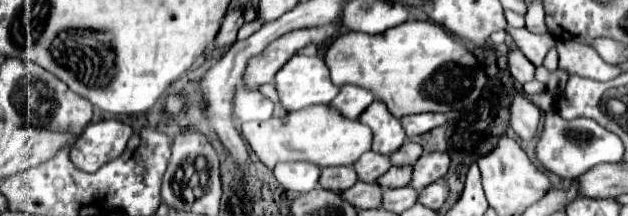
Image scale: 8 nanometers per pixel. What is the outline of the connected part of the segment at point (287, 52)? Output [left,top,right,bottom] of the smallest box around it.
[241,26,335,90]

